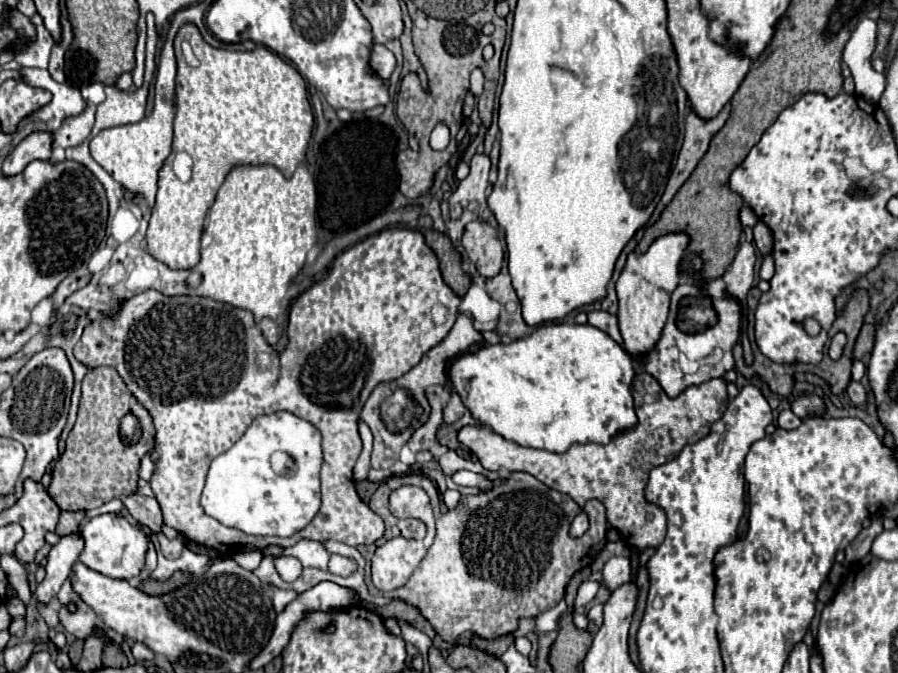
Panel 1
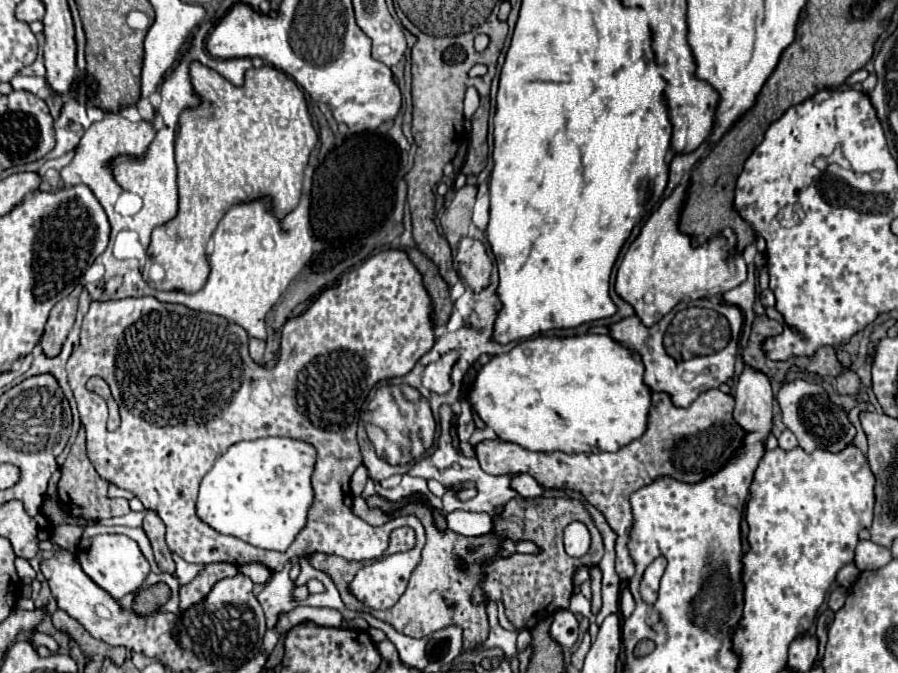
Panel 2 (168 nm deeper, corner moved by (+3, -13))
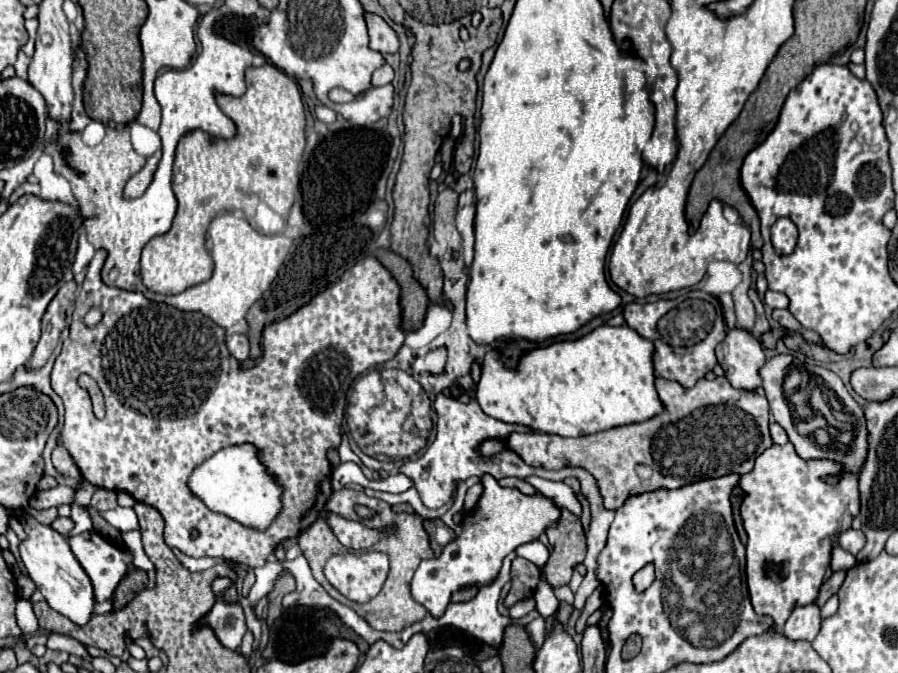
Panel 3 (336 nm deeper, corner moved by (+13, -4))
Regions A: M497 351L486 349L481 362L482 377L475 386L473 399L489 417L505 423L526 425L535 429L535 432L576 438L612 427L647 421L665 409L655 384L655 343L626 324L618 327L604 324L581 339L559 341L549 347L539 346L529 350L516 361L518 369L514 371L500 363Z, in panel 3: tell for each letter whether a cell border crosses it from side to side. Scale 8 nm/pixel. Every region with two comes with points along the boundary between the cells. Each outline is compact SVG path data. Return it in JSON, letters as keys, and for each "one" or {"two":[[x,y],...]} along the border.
{"A":"one"}

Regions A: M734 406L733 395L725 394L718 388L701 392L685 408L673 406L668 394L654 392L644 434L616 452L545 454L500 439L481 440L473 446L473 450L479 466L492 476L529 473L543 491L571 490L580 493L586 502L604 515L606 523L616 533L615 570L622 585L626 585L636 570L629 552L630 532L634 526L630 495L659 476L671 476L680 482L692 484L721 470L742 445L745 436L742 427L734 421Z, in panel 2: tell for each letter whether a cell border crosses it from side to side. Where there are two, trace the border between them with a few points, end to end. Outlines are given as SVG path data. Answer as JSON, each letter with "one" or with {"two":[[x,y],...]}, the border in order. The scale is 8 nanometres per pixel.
{"A":"one"}

